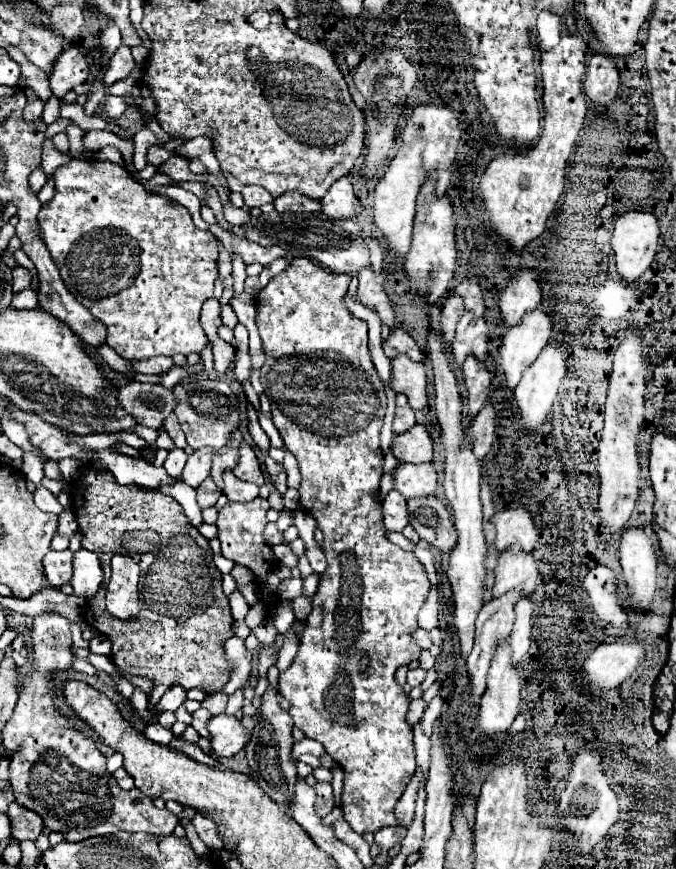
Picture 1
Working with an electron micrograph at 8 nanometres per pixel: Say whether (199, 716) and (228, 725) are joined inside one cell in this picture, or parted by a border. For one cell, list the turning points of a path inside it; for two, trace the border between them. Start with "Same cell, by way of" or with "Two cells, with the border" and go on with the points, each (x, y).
Two cells, with the border (209, 739), (210, 734), (207, 730), (207, 722), (212, 718), (212, 715)

